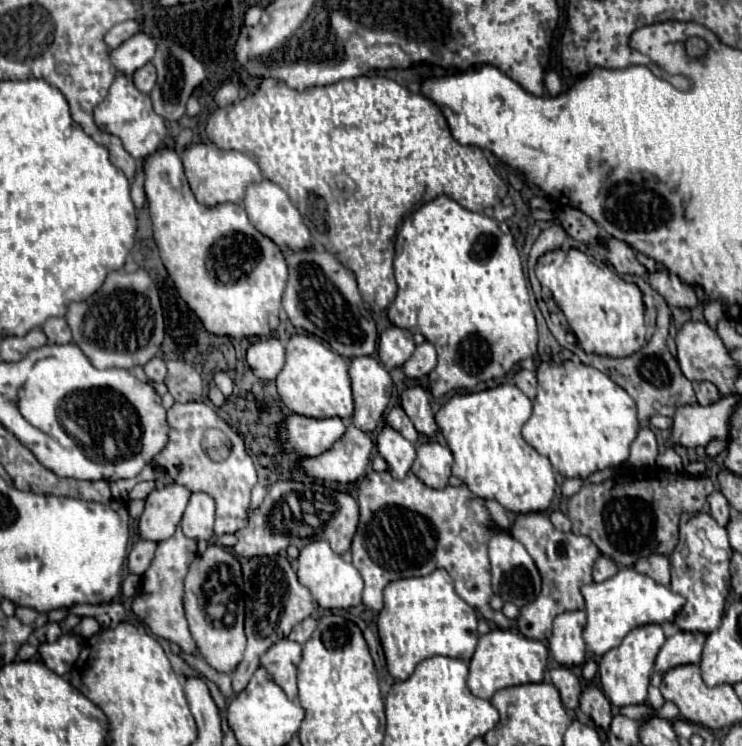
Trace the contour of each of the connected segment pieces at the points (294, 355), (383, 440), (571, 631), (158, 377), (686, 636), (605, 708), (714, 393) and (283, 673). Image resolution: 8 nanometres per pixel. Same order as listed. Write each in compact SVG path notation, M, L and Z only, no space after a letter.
M296 334L286 344L286 364L276 378L282 402L296 414L308 418L342 418L354 414L354 398L348 376L348 362L338 352L324 346L316 336Z
M384 426L384 430L376 440L376 446L380 456L388 462L388 472L392 474L392 478L402 480L414 464L414 458L416 458L414 446L390 426Z
M564 612L556 616L550 652L556 662L564 666L582 666L586 662L586 644L582 640L582 632L586 626L586 612Z
M152 358L146 366L144 372L150 382L162 382L166 378L166 362L162 358Z
M678 630L674 636L666 638L664 646L660 648L656 658L656 670L668 672L670 668L682 664L700 664L704 642L706 642L704 632Z
M588 686L586 690L582 690L582 698L580 698L580 710L590 716L594 720L594 724L602 730L610 730L610 722L612 722L612 712L610 712L610 702L608 698L602 694L602 690L598 690L596 686Z
M700 382L700 384L698 384L698 390L696 390L696 398L698 398L698 404L700 404L700 406L710 406L710 404L718 402L720 394L718 394L718 390L716 390L714 384L710 384L710 382Z
M284 638L282 642L276 642L260 656L260 668L268 672L270 680L276 682L290 700L298 696L296 670L298 670L300 658L302 658L302 646L288 638Z

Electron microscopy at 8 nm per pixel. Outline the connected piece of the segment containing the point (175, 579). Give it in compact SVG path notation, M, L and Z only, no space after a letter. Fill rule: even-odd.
M182 528L182 530L178 530L172 538L158 542L154 562L150 564L146 574L142 574L142 588L134 598L132 610L138 618L142 618L150 626L150 630L156 636L178 644L182 648L182 652L186 652L186 654L196 654L196 642L190 636L190 630L188 630L188 624L184 618L182 598L184 598L184 578L188 574L192 560L196 558L196 542L199 541L187 528ZM182 530L188 538L182 534Z

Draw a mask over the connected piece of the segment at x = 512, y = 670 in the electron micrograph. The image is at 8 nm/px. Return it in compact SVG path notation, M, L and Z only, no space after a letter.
M490 630L488 634L480 636L476 652L470 660L470 676L468 688L474 696L490 700L496 690L528 684L528 682L542 682L548 662L548 650L542 642L530 640L514 630Z

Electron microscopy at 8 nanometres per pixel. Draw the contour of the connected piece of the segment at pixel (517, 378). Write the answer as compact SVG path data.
M520 370L514 374L514 382L516 386L530 398L536 398L536 390L538 390L538 380L536 380L536 372L528 372L528 370Z

